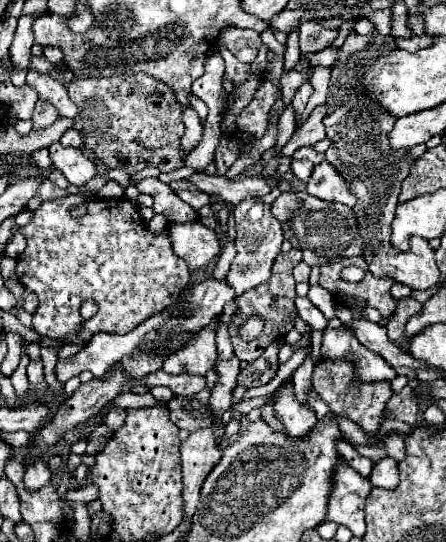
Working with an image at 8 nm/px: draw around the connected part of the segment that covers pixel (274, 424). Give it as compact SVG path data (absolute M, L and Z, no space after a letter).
M276 389L276 391L268 397L268 401L266 401L262 407L258 407L258 409L260 409L260 413L262 413L262 421L264 421L272 431L288 435L286 429L284 429L284 423L280 423L278 415L276 415L276 411L274 411L274 403L278 401L278 395L280 395L280 389Z

